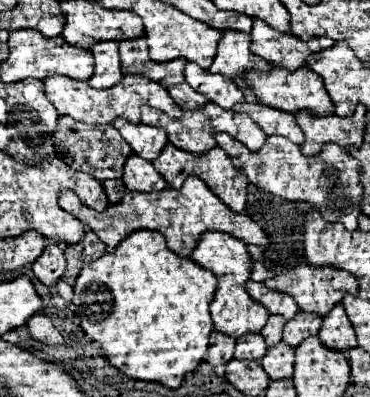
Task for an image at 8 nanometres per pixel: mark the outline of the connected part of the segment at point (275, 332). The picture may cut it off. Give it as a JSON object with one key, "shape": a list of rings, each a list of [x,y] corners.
{"shape":[[[270,314],[264,330],[260,332],[268,346],[274,346],[276,342],[282,340],[282,326],[284,326],[284,318],[280,318],[280,314]]]}

